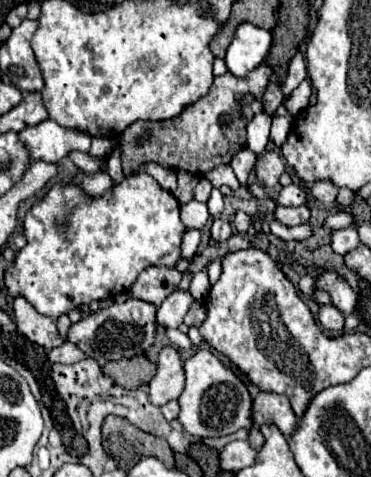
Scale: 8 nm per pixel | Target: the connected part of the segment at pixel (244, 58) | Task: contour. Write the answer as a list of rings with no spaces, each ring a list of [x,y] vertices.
[[[252,23],[238,25],[234,39],[228,47],[228,53],[224,57],[228,71],[234,77],[246,77],[248,71],[252,71],[256,65],[260,65],[270,49],[272,35],[266,29],[260,29]]]

